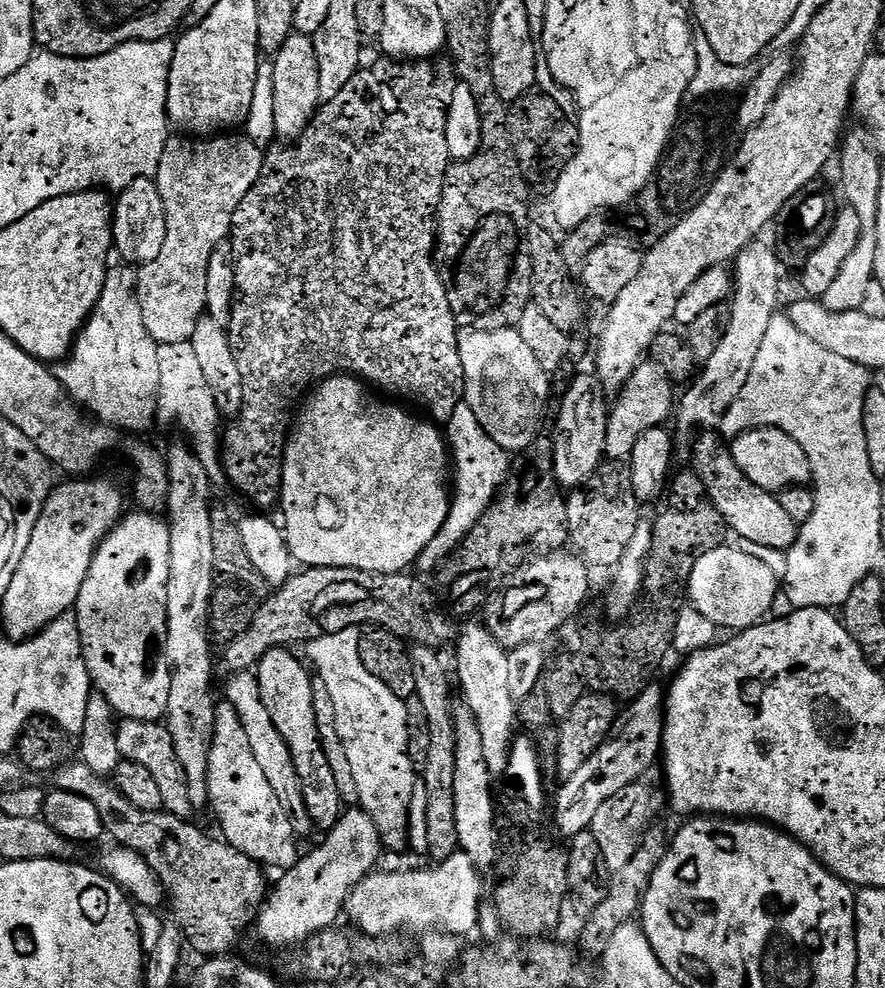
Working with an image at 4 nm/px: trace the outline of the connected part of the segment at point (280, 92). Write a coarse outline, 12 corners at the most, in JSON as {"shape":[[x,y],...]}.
{"shape":[[294,34],[272,64],[272,124],[304,133],[321,103],[313,37]]}

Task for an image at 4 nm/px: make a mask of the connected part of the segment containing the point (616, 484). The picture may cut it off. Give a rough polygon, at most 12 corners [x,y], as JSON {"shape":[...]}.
{"shape":[[602,463],[567,497],[571,547],[615,569],[642,523],[631,467]]}

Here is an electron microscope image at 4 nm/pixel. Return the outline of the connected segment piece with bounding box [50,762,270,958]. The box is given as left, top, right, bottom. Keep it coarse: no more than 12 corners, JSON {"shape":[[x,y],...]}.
{"shape":[[82,762],[53,789],[94,802],[154,870],[183,939],[226,956],[270,892],[257,860],[191,819],[130,806]]}

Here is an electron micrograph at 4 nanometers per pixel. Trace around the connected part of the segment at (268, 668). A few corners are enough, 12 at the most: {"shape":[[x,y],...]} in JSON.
{"shape":[[288,648],[254,675],[302,782],[327,830],[342,801],[314,722],[313,677]]}

